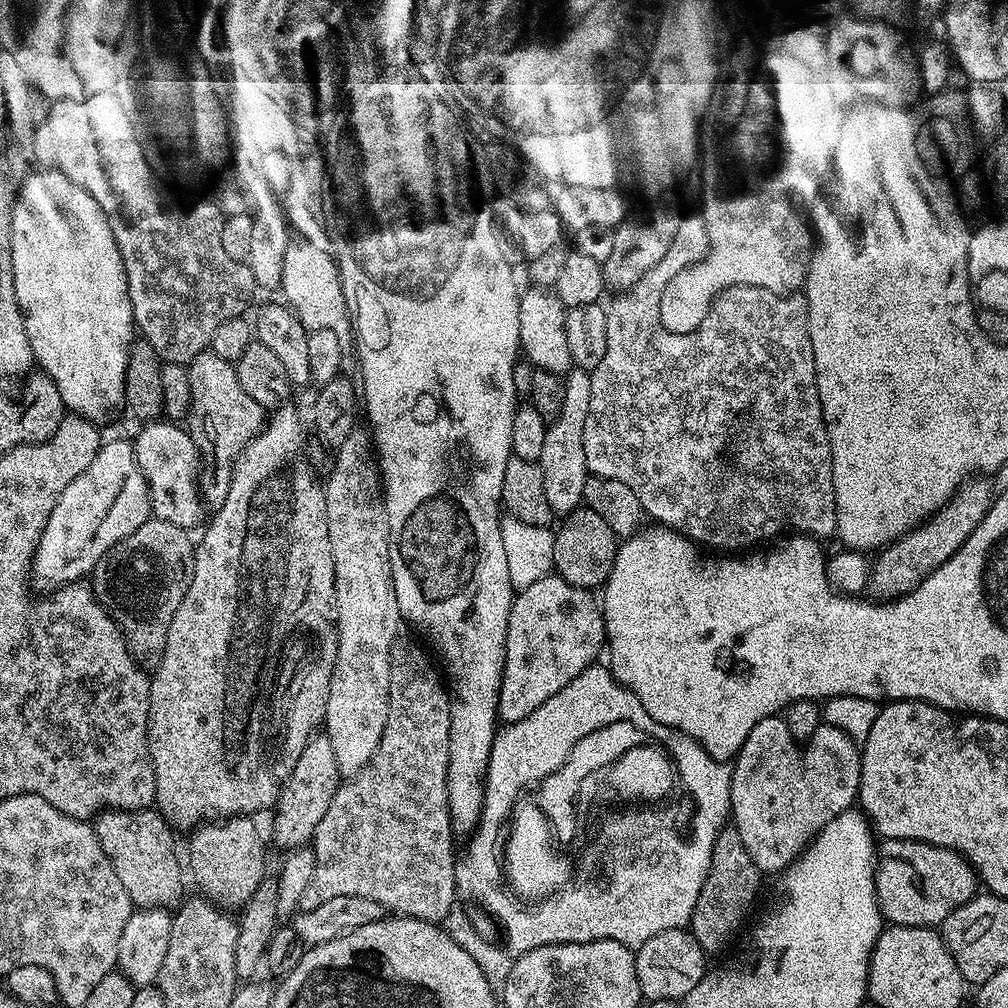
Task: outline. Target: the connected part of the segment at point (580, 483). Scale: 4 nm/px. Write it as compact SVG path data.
M573 367L563 377L566 398L562 398L562 410L551 417L546 430L546 442L542 442L542 454L539 466L542 470L542 482L546 485L546 502L550 502L550 510L560 518L581 507L584 499L584 487L590 475L586 466L586 446L584 431L586 430L586 414L590 414L590 382L591 371Z

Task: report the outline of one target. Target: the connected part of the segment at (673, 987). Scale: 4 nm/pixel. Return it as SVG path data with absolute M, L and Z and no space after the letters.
M684 928L662 930L662 934L654 934L646 943L635 949L636 973L640 983L640 995L645 1001L650 1000L683 1000L698 982L706 975L704 959L706 953L700 941Z

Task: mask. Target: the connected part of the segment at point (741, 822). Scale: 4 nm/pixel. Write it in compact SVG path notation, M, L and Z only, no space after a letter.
M779 715L764 716L762 722L758 722L758 726L754 726L750 730L746 742L742 742L740 751L736 753L730 767L732 770L732 781L730 782L730 802L732 803L730 820L742 838L742 846L746 846L746 854L750 854L750 858L754 858L754 866L758 866L761 874L768 874L768 872L783 873L784 869L789 868L798 859L800 853L811 844L812 839L828 823L834 818L838 818L838 814L849 811L857 803L860 794L860 748L857 741L852 740L846 734L842 734L842 730L838 730L826 723L821 723L820 728L814 730L812 737L801 747L798 741L790 734L787 719L781 718Z

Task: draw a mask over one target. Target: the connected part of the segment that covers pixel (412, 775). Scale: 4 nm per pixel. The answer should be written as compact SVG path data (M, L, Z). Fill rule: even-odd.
M397 638L397 639L396 639L396 640L395 640L395 642L393 642L393 644L392 644L392 649L391 649L391 650L390 650L390 694L389 694L389 695L388 695L388 713L387 713L387 714L386 714L386 726L385 726L385 727L384 727L384 729L383 729L383 730L382 730L382 742L378 742L378 750L374 750L374 758L370 758L370 762L366 762L366 766L365 766L365 767L364 767L364 769L363 769L363 770L361 770L361 772L359 772L359 774L358 774L358 775L357 775L357 776L354 776L354 777L351 777L351 778L348 778L348 779L345 779L345 780L344 780L344 781L343 781L343 783L341 783L341 785L340 785L340 788L339 788L339 789L338 789L338 790L337 790L337 791L336 791L336 793L335 793L335 794L334 794L334 798L333 798L333 800L332 800L332 801L330 801L330 807L328 807L328 809L327 809L327 810L326 810L326 814L325 814L325 815L324 815L324 816L323 816L323 817L322 817L322 822L318 822L318 830L317 830L317 831L316 831L316 836L315 836L315 838L314 838L314 839L313 839L313 840L312 840L312 842L311 842L311 847L313 847L313 848L315 848L315 850L316 850L316 865L315 865L315 866L314 866L314 878L310 878L310 886L306 886L306 894L302 894L302 898L301 898L301 899L300 899L300 907L299 907L299 911L302 911L302 912L305 912L305 911L306 911L306 910L314 910L314 906L322 906L322 902L327 902L327 901L328 901L328 900L329 900L329 898L346 898L346 897L347 897L347 896L361 896L361 897L362 897L362 898L370 898L370 899L371 899L371 900L373 900L373 901L374 901L374 902L378 902L378 903L379 903L379 904L380 904L380 905L382 905L382 907L383 907L383 908L384 908L384 909L386 909L386 910L387 910L387 911L388 911L388 912L389 912L389 913L392 913L392 914L399 914L399 915L401 915L401 916L412 916L412 917L414 917L414 919L416 919L416 920L428 920L428 921L430 921L430 922L431 922L431 923L432 923L432 924L440 924L440 923L441 923L441 922L444 922L444 919L446 919L446 918L447 918L447 916L448 916L448 915L450 915L450 914L451 914L451 912L452 912L452 903L454 903L454 902L455 902L455 900L456 900L456 896L457 896L457 897L458 897L458 889L457 889L457 886L456 886L456 862L457 862L457 859L458 859L458 852L455 852L455 850L454 850L454 849L452 849L452 839L454 839L454 833L453 833L453 831L452 831L452 819L451 819L451 818L450 818L450 806L449 806L449 805L448 805L448 763L449 763L449 762L450 762L450 706L451 706L451 705L452 705L452 700L451 700L451 699L450 699L450 692L449 692L449 689L448 689L448 688L447 688L447 687L446 687L446 684L445 684L445 681L444 681L444 680L443 680L443 679L442 679L442 676L441 676L441 673L440 673L440 672L439 672L439 671L438 671L438 668L437 668L437 672L438 672L438 673L436 673L436 668L435 668L435 666L434 666L434 665L432 665L432 660L433 660L433 657L432 657L432 656L431 656L431 655L429 655L429 656L430 656L430 657L428 657L428 656L427 656L427 654L426 654L426 653L424 653L424 652L423 652L423 650L422 650L422 649L420 649L420 648L419 648L419 646L418 646L418 645L416 645L416 644L415 644L415 642L414 642L414 641L412 641L412 640L404 640L404 638Z

